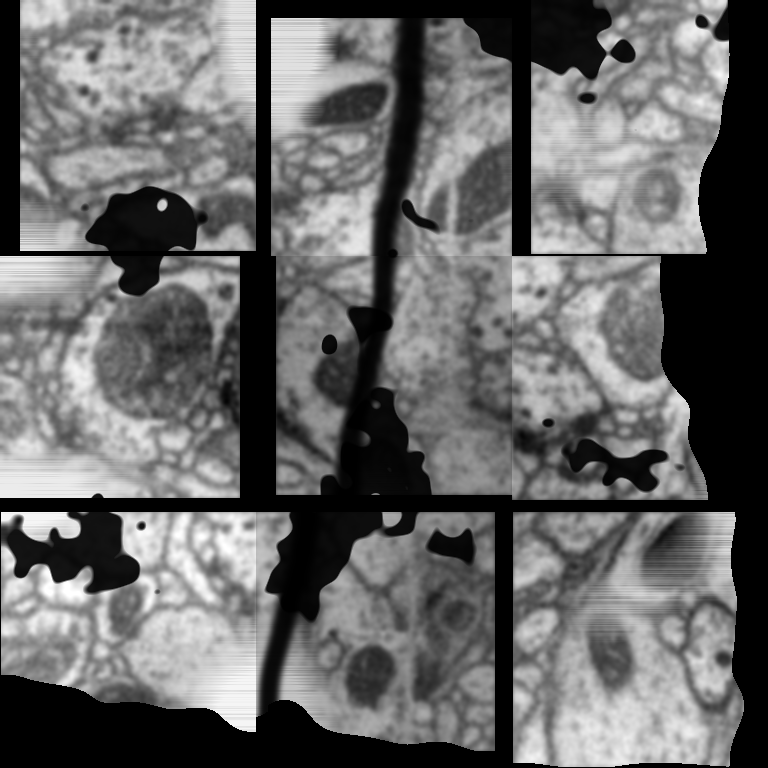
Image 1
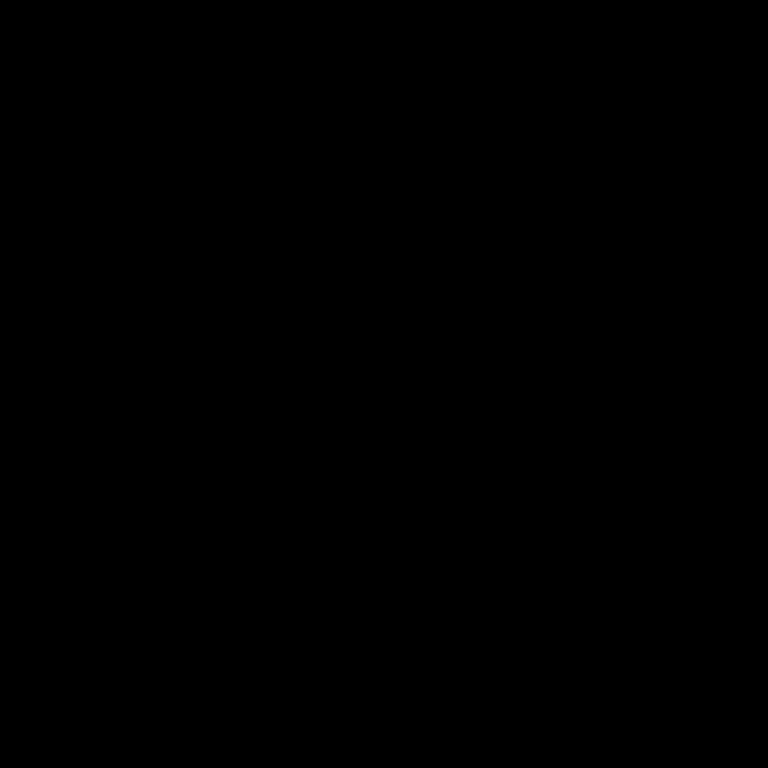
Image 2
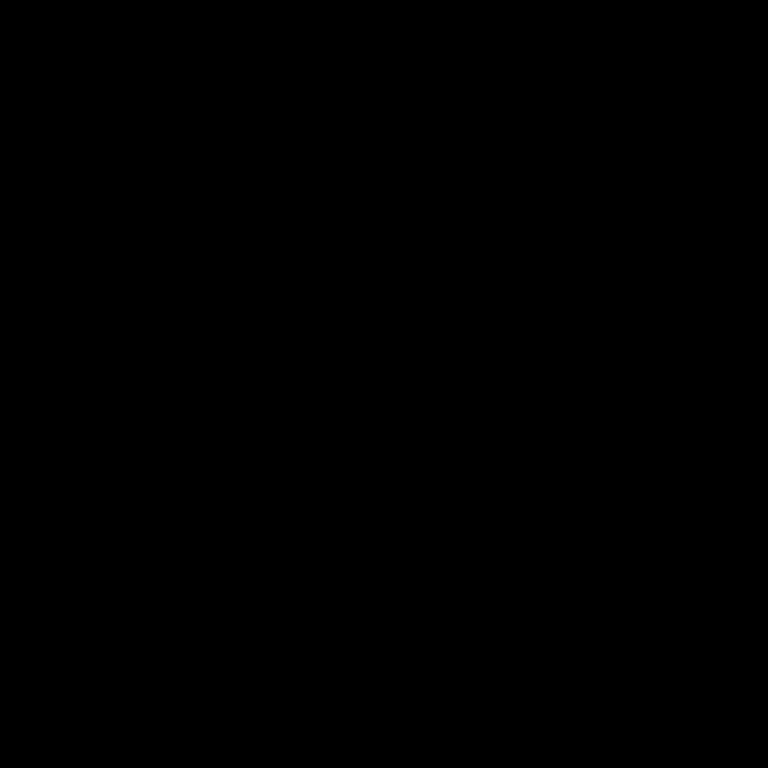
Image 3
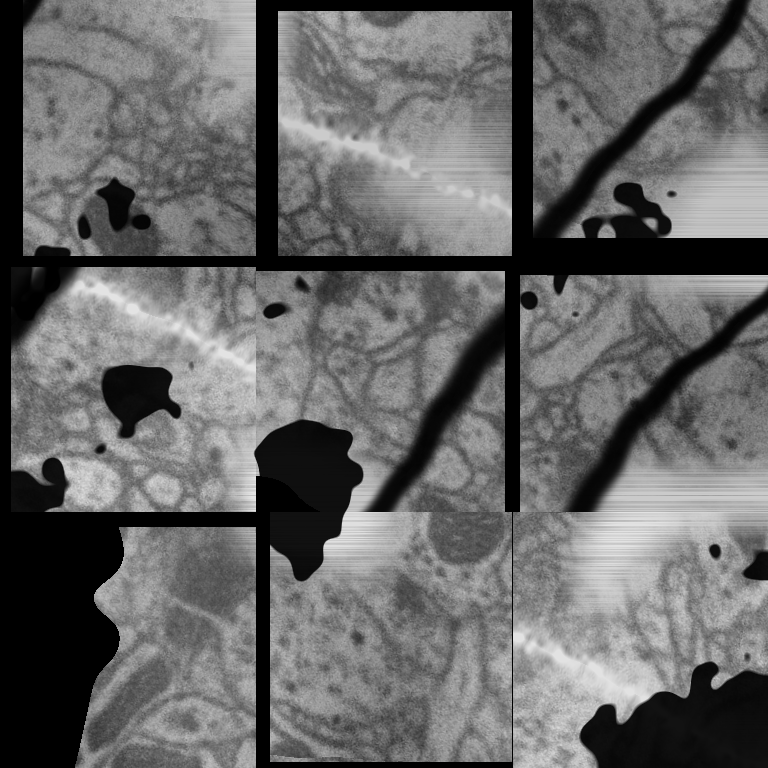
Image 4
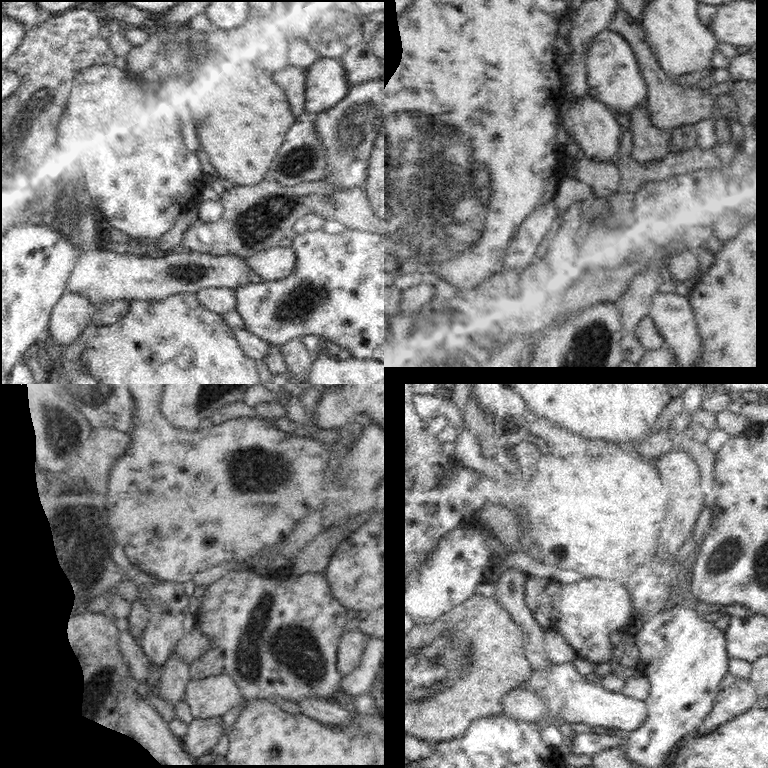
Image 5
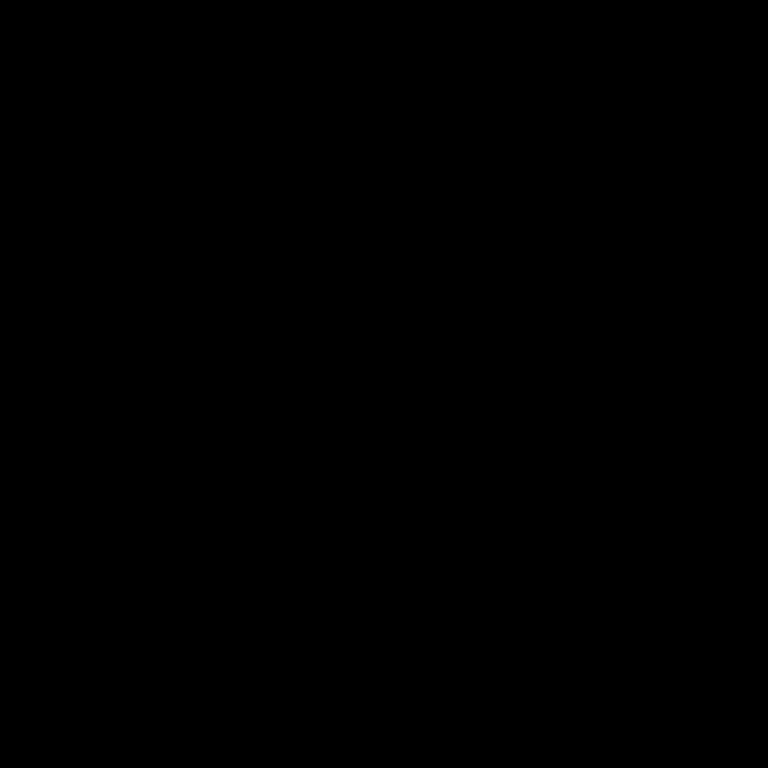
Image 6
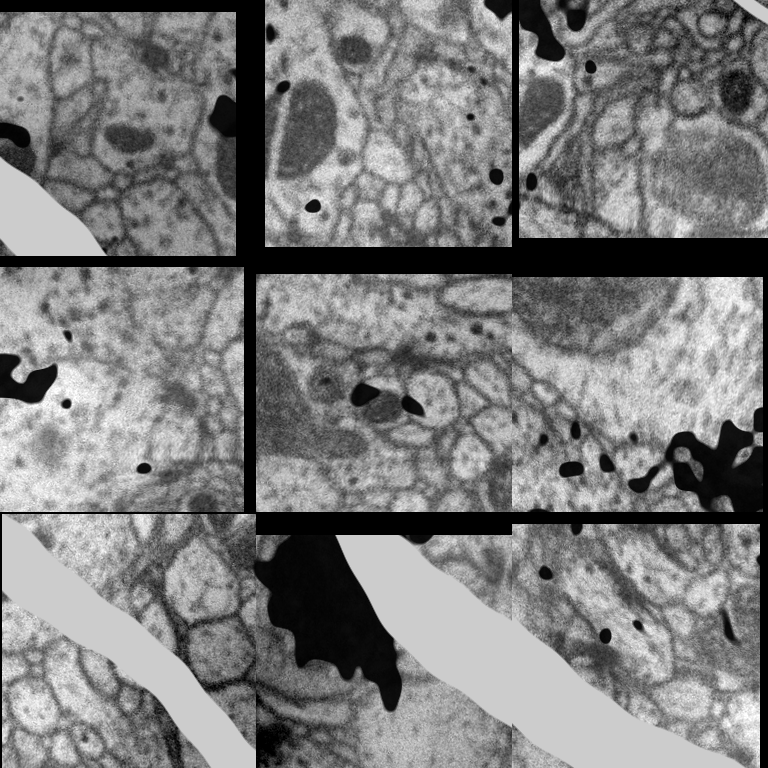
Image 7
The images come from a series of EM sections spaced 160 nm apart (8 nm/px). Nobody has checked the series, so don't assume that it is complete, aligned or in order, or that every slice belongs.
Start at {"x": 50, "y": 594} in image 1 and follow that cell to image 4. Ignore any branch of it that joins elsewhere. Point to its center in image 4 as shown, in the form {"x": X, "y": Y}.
{"x": 294, "y": 188}

